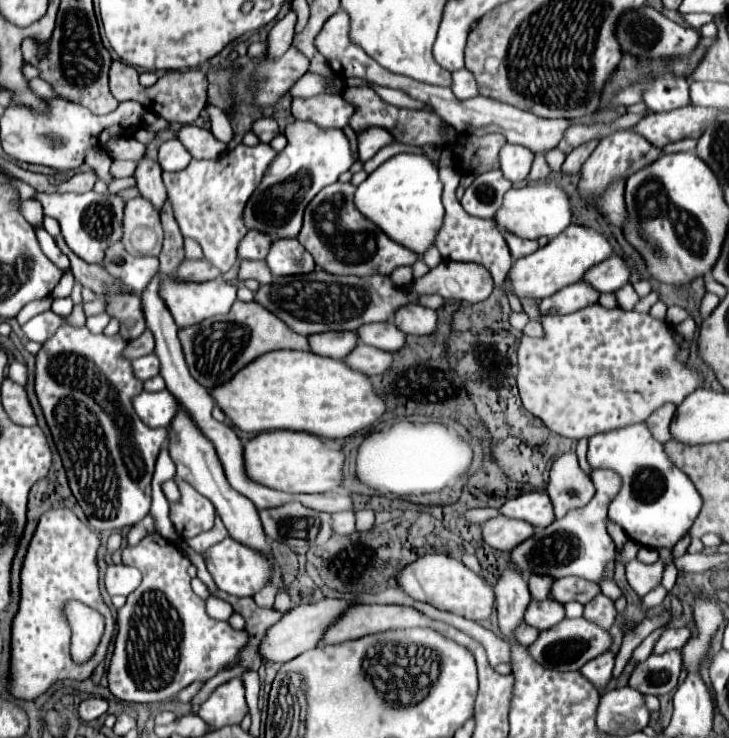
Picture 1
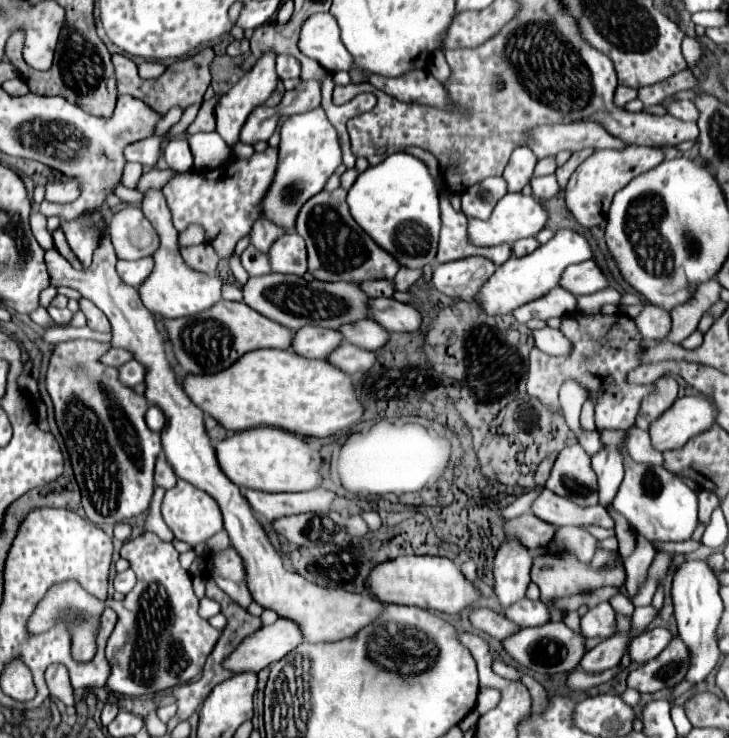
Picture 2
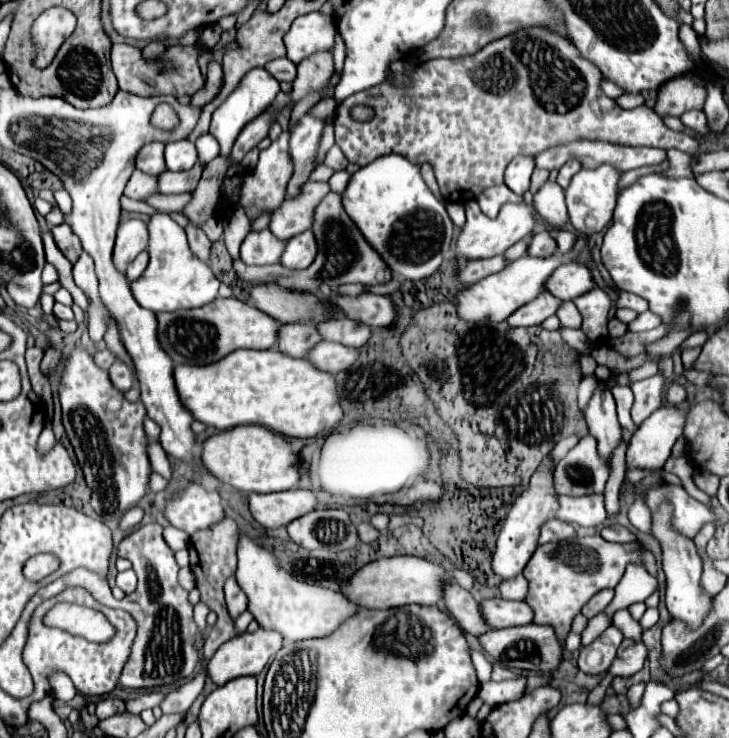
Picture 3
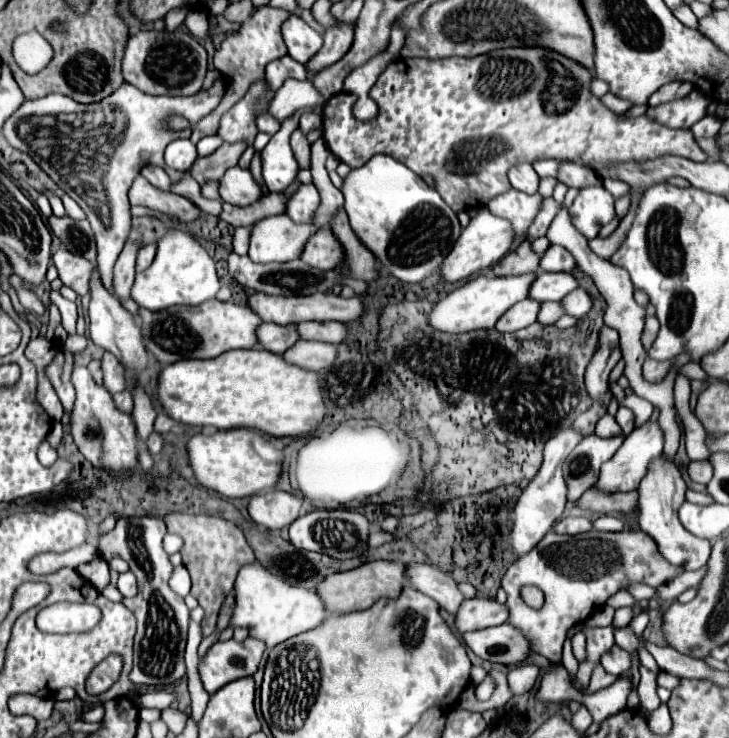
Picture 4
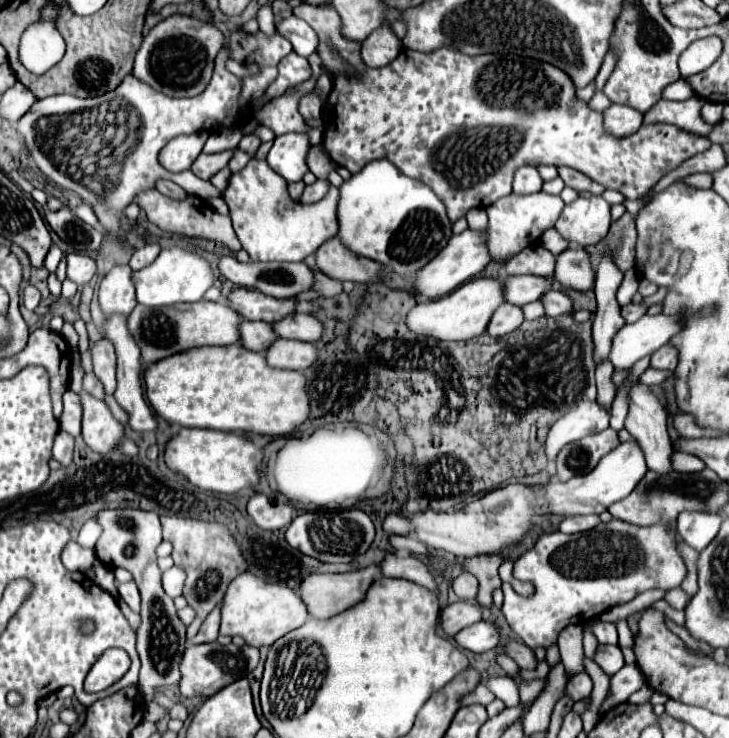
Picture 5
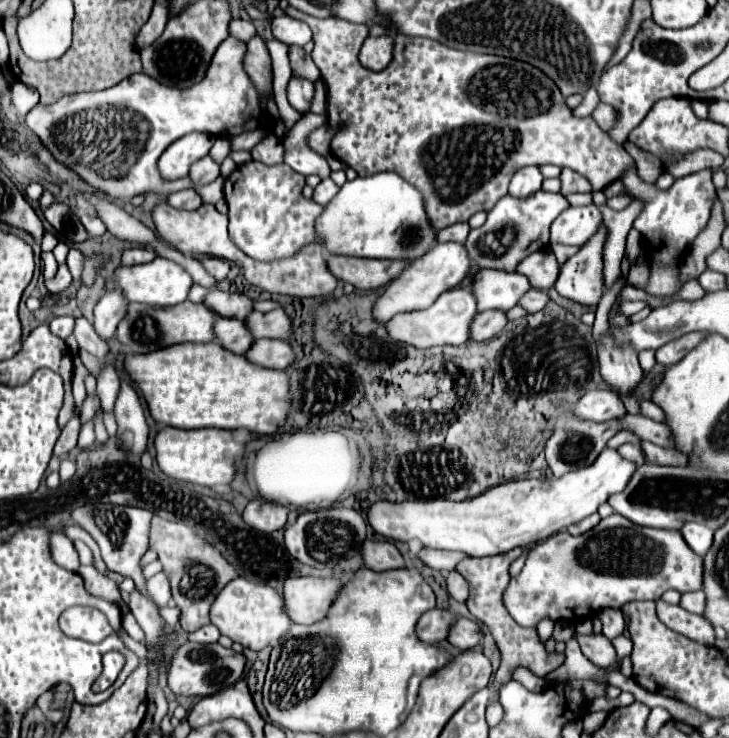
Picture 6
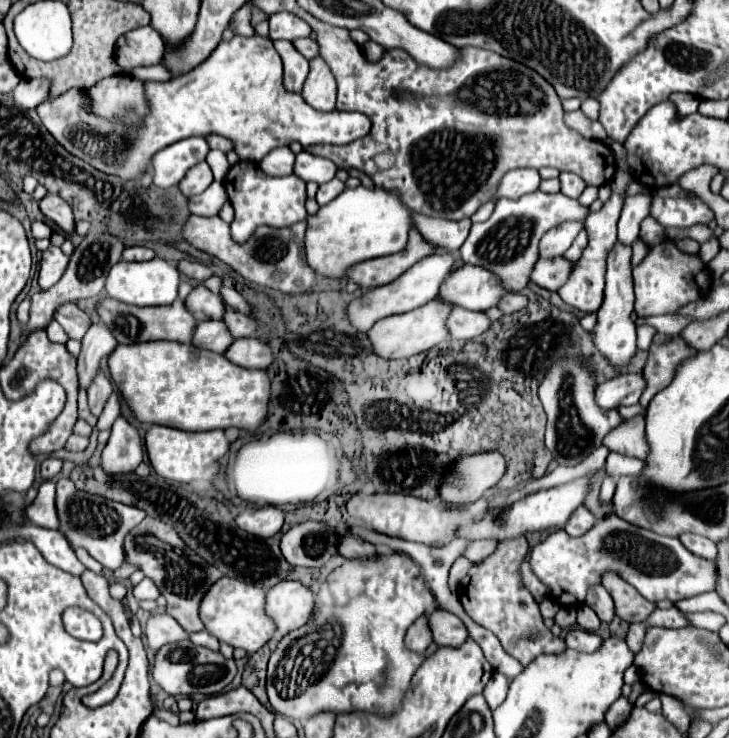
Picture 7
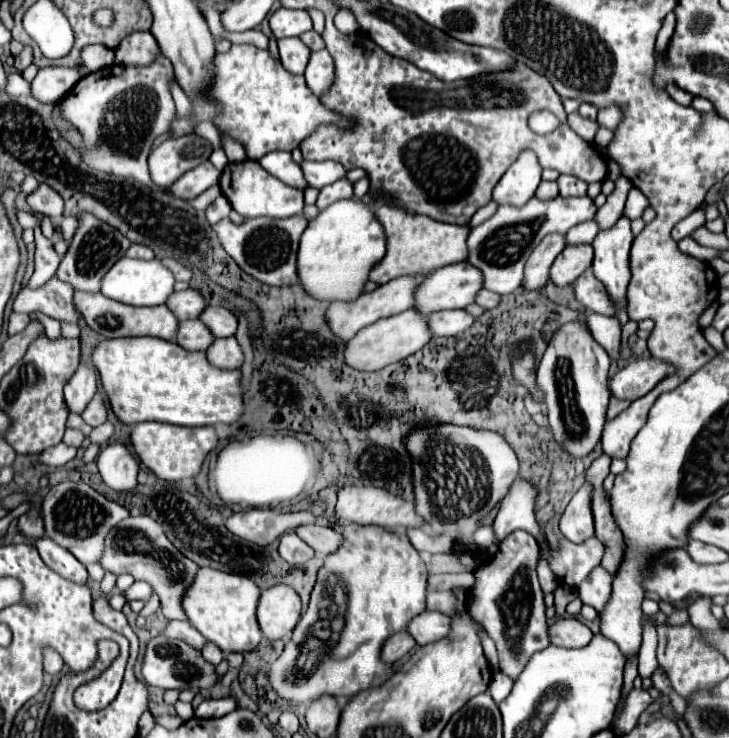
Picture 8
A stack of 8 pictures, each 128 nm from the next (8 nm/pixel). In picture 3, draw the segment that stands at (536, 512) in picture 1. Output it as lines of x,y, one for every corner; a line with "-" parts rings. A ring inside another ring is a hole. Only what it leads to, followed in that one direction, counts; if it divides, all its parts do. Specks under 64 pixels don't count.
590,494
582,498
560,496
560,510
556,518
574,526
598,528
606,522
604,494

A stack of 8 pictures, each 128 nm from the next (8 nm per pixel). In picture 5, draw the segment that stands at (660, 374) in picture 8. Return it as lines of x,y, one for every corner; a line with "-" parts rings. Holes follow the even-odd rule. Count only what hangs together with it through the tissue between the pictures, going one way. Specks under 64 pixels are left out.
578,402
550,428
550,434
546,438
546,456
550,460
550,466
554,466
556,454
562,446
602,432
604,428
608,428
608,420
610,410
606,410
600,402

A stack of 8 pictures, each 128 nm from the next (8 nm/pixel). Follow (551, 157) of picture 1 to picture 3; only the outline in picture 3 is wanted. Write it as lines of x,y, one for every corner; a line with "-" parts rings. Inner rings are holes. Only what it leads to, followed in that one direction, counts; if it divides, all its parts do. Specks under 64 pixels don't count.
536,168
534,174
532,174
532,186
530,186
530,192
536,194
536,192
542,188
542,184
544,184
546,180
548,180
548,170
540,170
540,168

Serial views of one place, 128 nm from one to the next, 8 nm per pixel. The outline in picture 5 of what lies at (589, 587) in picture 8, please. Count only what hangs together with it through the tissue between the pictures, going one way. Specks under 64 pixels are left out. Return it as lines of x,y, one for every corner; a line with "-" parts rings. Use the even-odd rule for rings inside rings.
598,622
594,626
594,634
600,644
618,644
618,630
610,622

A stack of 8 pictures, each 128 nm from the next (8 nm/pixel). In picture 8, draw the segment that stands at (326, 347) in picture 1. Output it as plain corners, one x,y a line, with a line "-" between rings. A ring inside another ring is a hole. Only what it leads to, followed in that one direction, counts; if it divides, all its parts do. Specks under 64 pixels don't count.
186,320
182,326
178,326
178,338
176,344
186,350
206,350
214,342
214,336
206,326
198,320

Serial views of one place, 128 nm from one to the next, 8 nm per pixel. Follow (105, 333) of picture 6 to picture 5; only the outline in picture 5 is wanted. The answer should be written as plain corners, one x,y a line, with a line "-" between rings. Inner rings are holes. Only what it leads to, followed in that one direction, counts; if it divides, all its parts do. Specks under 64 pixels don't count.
116,266
102,280
98,300
100,300
100,310
106,318
108,314
128,316
138,304
130,274
132,274
130,266

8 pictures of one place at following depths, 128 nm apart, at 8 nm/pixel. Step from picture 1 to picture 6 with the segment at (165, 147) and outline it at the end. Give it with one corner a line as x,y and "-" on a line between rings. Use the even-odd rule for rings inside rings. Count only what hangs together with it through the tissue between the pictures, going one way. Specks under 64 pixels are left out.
186,134
178,138
178,142
170,144
158,160
158,170
162,172
162,178
184,178
190,166
210,152
212,144
212,134

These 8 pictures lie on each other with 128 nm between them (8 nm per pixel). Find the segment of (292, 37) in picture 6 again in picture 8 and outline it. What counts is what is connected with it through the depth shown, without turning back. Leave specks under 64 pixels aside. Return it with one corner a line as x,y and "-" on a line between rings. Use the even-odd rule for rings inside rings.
278,8
270,16
270,28
276,38
286,36
300,36
302,32
312,30
312,18
306,10
290,10
290,8

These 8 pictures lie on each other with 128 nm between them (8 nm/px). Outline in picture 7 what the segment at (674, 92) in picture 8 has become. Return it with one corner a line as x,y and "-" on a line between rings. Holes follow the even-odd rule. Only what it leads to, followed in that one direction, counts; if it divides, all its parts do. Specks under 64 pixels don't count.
670,94
670,100
676,104
680,114
692,114
698,110
698,98
692,94

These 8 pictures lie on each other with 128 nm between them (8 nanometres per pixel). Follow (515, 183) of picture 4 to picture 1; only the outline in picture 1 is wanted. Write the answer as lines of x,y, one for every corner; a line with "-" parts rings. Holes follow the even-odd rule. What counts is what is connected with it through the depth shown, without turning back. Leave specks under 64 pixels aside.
506,144
500,150
500,170
512,184
528,178
532,160
534,160
534,154
518,144

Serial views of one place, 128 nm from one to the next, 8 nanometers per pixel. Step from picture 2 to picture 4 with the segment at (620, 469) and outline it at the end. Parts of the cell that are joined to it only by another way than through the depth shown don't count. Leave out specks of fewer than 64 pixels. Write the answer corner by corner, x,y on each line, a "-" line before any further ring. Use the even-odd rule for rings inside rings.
602,326
598,332
596,350
592,354
592,360
586,368
586,390
594,400
610,402
612,394
608,392
608,374
622,358
620,344
618,344
618,332
614,328

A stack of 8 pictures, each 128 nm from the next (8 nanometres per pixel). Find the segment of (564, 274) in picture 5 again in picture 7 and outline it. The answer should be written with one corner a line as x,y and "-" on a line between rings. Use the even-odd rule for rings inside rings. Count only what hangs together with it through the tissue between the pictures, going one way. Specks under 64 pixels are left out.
616,170
610,186
612,186
612,196
608,198
608,202
604,202
602,210
598,212
590,212
588,218
584,220
586,222
586,232
588,232
588,246
586,250
582,252
580,260
574,264
574,270
568,278
568,282
558,290
560,298
564,302
568,302
570,306
582,310
582,312
596,312
600,306
602,306
602,296
604,296
604,272
606,272
606,254
608,250
614,246
616,242
616,224
618,224
618,218
620,218
620,210
622,210
622,204
624,204
624,196
626,196
626,188
628,184
632,182
632,176
624,170

